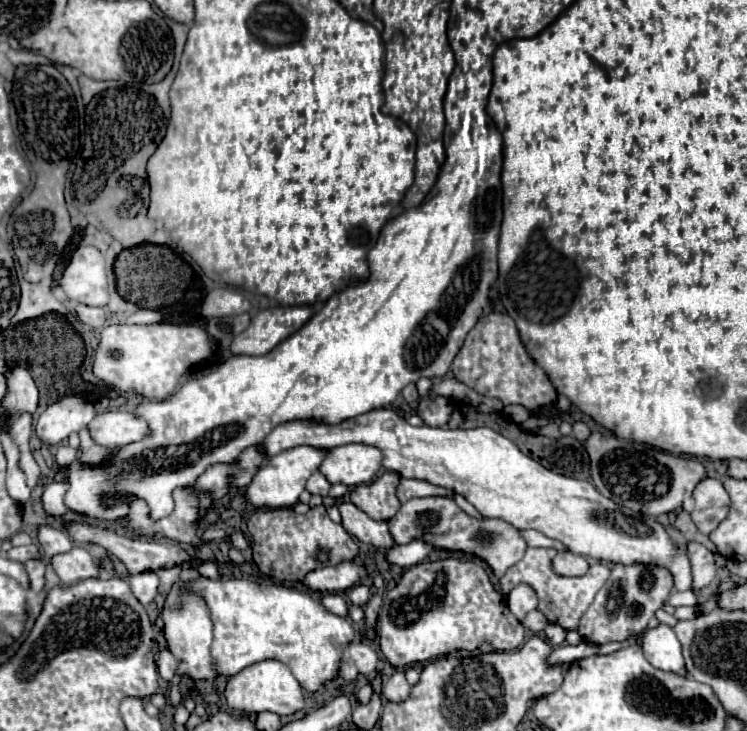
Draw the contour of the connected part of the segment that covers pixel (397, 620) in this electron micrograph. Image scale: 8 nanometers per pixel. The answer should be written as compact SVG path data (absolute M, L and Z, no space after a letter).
M454 557L418 563L408 569L400 583L386 593L378 615L380 649L384 659L396 669L446 657L458 651L476 651L484 643L492 643L494 651L514 651L524 643L524 635L524 625L510 613L504 597L498 595L498 589L490 583L486 567L480 561L460 561Z

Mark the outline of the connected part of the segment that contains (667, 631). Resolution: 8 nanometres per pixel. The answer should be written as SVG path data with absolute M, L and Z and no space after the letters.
M658 625L656 629L648 629L644 633L642 651L650 665L662 671L670 671L676 675L686 675L686 665L682 657L682 645L676 633L668 625Z

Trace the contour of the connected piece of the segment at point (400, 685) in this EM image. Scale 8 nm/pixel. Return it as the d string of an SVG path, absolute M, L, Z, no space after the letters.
M396 671L382 687L382 699L390 703L402 703L408 697L410 697L410 685L404 677L404 671Z

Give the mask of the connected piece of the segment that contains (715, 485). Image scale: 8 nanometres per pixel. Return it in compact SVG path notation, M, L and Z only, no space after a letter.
M702 479L694 489L694 501L696 507L692 511L692 521L704 535L712 533L728 517L730 497L718 479Z

